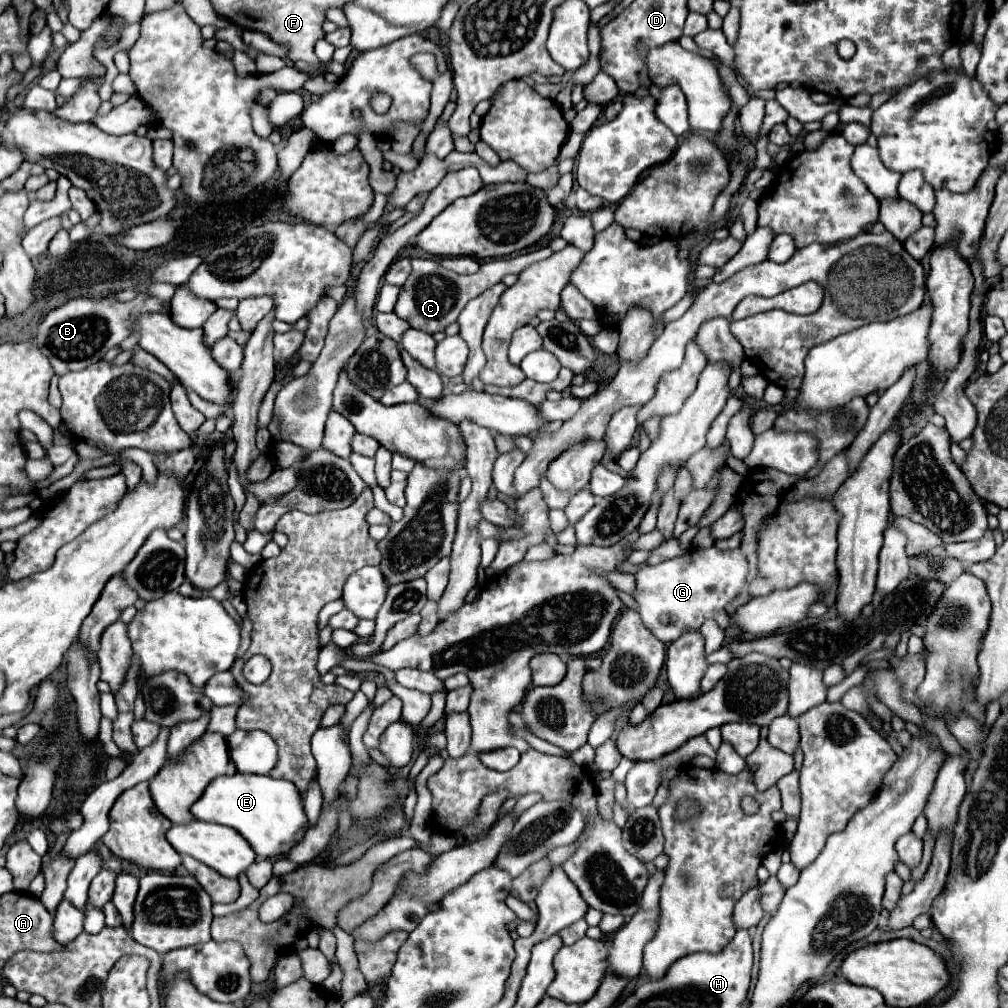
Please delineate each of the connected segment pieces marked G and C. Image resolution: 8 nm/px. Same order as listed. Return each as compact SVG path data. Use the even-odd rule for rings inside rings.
M710 546L706 550L690 548L684 556L676 556L670 560L664 560L656 566L644 566L636 572L636 584L638 594L634 596L640 604L640 616L644 626L662 642L674 642L680 634L688 630L700 630L700 626L712 618L722 630L730 628L730 616L726 614L726 604L730 604L736 594L740 594L744 582L748 576L748 560L744 558L740 548L734 550L718 550L716 546Z
M546 246L546 248L526 252L526 254L510 258L510 260L490 260L490 262L484 262L476 274L470 274L470 276L460 276L460 274L440 266L440 262L436 262L432 258L414 258L412 272L410 272L408 280L404 282L404 286L400 288L400 296L398 296L394 312L400 318L408 320L412 324L412 328L434 334L438 330L444 330L450 322L456 322L458 314L468 304L468 300L480 296L490 286L498 284L506 274L520 274L524 268L540 262L542 258L552 256L552 252L554 250L550 246Z

